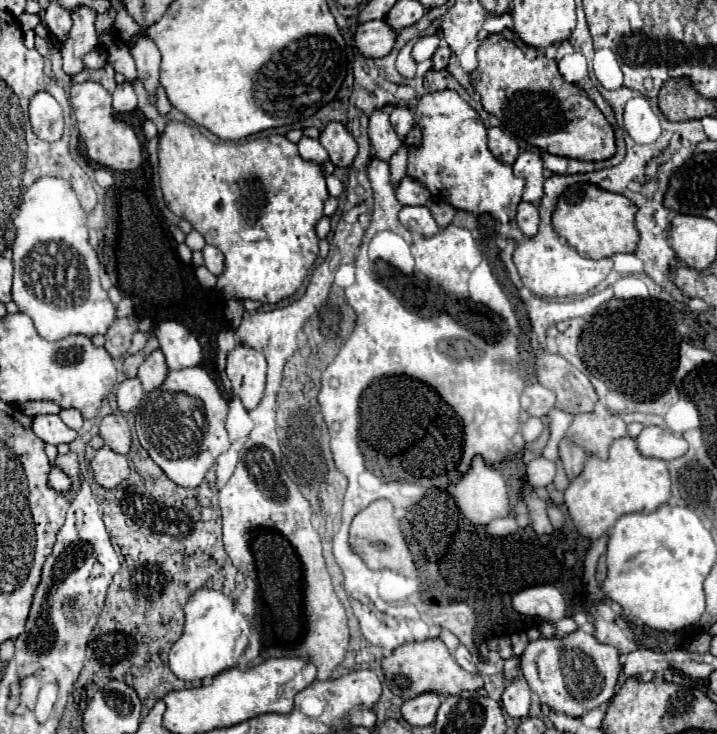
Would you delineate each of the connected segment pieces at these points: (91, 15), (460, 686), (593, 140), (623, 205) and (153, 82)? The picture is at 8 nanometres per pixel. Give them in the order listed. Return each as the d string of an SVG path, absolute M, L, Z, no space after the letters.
M80 6L74 8L72 20L74 20L72 30L62 46L62 60L64 60L62 68L70 78L84 70L84 56L98 46L96 28L94 28L96 12L92 12L86 6Z
M431 638L422 641L412 641L402 644L394 652L390 652L382 660L384 670L384 684L392 690L392 694L408 700L422 692L438 692L442 696L456 696L464 690L478 690L484 686L484 678L480 674L470 674L462 670L444 642L440 638Z
M504 30L500 34L490 34L478 48L478 66L470 74L472 86L480 94L482 106L486 112L502 120L504 128L522 140L528 140L532 146L538 146L550 154L568 156L576 160L606 160L616 154L616 136L614 128L608 124L600 108L588 98L588 94L570 84L558 72L558 62L546 58L542 50L524 44L514 30Z
M580 182L562 192L552 214L554 230L570 242L582 256L608 258L618 252L634 252L640 240L636 228L636 206L616 192L608 192L596 184Z
M140 34L138 40L130 42L130 50L132 50L132 58L136 60L136 68L138 68L138 78L144 82L146 90L152 94L154 100L154 92L158 86L158 68L160 68L160 50L156 48L154 40L150 38L150 46L146 46L146 34Z

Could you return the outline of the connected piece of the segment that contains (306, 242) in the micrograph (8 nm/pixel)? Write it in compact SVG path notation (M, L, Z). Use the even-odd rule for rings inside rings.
M168 122L160 134L160 186L168 208L188 220L200 232L206 244L220 248L224 254L224 272L218 276L216 288L224 298L258 300L276 304L290 298L304 282L310 266L318 256L316 224L322 218L322 206L328 198L324 170L312 160L304 160L296 152L296 144L286 136L266 136L244 142L210 142L198 128L186 122ZM258 228L264 232L260 240L244 240L242 230Z

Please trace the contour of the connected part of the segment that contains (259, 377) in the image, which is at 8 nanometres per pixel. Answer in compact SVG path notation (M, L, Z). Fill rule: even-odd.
M238 344L232 352L228 352L226 374L232 382L232 394L242 400L246 410L256 408L264 396L266 384L264 354L250 346Z

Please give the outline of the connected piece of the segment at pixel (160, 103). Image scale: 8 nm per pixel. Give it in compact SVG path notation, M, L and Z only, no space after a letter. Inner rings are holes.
M159 85L159 87L157 89L156 97L157 97L156 107L157 107L158 111L162 115L167 114L172 109L172 105L170 104L167 96L166 96L166 92L161 85Z

